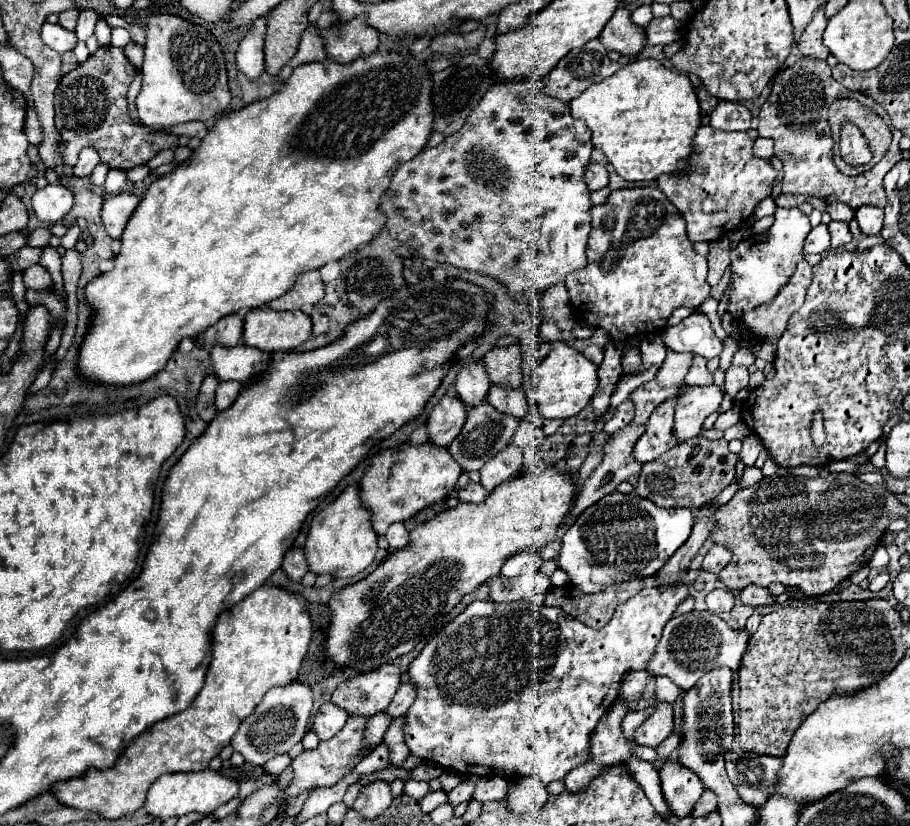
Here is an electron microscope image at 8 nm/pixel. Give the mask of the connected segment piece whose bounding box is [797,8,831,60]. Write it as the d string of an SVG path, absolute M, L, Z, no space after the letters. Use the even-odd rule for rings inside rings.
M819 8L819 12L817 12L815 18L813 18L813 22L805 28L803 36L799 38L797 48L799 48L799 52L801 52L803 56L815 58L815 60L827 60L827 56L829 56L831 52L829 52L829 50L823 46L823 42L821 42L821 36L823 36L825 26L827 26L827 18L825 18L825 14L823 14L823 8Z

